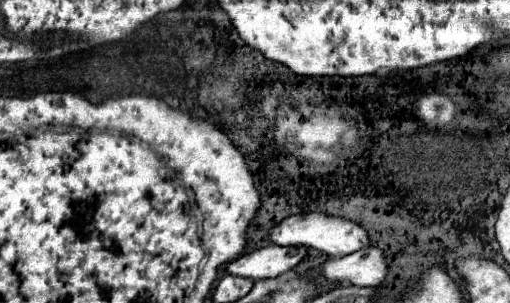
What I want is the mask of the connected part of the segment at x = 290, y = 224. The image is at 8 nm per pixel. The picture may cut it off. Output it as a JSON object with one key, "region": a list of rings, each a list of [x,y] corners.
{"region":[[[318,212],[284,218],[280,224],[276,224],[268,232],[268,238],[272,244],[278,244],[278,246],[310,246],[320,252],[326,252],[328,256],[346,256],[368,246],[368,234],[362,226],[350,220],[338,218],[338,216],[328,216],[328,214],[318,214]]]}

